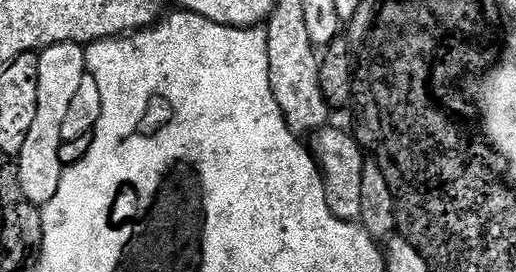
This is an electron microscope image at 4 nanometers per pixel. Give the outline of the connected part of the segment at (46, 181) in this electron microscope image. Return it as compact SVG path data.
M56 41L38 53L38 115L34 115L34 124L30 126L30 135L26 135L26 144L18 158L20 186L38 207L43 207L54 199L58 191L62 166L59 161L59 149L62 144L62 122L66 120L66 110L70 108L70 99L82 84L89 68L84 58L85 46L74 41Z

